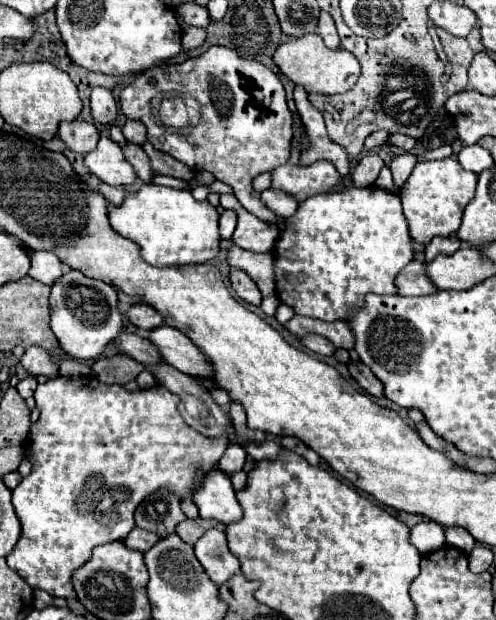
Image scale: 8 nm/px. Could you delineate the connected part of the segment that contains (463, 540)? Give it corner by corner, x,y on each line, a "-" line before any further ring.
445,527
445,537
451,547
455,547
463,553
469,553
475,543
475,539
463,527

